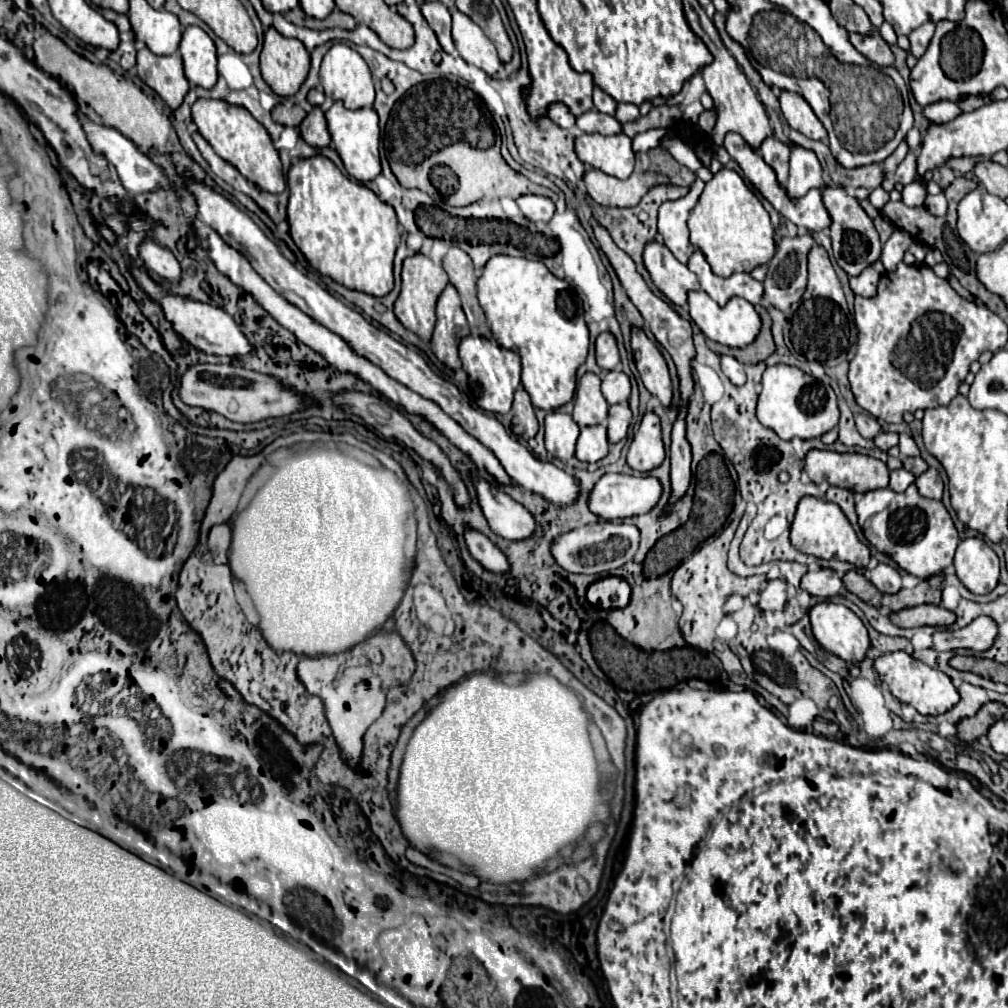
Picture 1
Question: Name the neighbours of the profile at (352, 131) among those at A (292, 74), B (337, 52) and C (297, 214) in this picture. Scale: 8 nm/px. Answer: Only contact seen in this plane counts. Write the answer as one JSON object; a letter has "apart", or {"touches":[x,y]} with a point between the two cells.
{"A":"apart","B":{"touches":[350,108]},"C":{"touches":[355,179]}}

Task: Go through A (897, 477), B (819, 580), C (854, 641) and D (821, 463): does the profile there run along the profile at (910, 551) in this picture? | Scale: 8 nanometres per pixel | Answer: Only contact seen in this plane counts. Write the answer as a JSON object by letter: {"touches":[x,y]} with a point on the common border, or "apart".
{"A":{"touches":[900,491]},"B":"apart","C":"apart","D":{"touches":[873,490]}}

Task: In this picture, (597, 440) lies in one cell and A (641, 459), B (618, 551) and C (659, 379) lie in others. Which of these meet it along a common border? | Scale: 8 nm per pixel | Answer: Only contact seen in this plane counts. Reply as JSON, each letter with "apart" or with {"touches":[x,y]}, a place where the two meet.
{"A":"apart","B":"apart","C":"apart"}

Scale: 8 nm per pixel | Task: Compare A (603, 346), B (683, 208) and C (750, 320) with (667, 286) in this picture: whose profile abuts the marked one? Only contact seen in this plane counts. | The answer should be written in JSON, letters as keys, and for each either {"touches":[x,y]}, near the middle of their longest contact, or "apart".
{"A":"apart","B":{"touches":[671,252]},"C":{"touches":[689,293]}}

